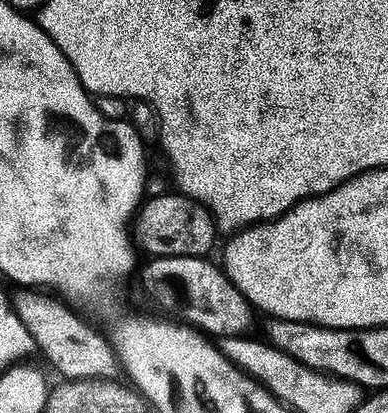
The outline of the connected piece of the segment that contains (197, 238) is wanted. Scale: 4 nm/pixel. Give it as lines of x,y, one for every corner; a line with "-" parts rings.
173,192
174,194
164,194
162,196
158,196
154,199
151,197
142,207
142,209
138,212
134,221
134,236
137,242
137,245
141,248
143,253
148,252
149,257
152,258
207,258
212,254
212,250
216,244
216,236
218,237
218,229
217,222
214,221
214,218
211,216
210,211
206,206
203,206
202,203
193,201
186,195
180,192

